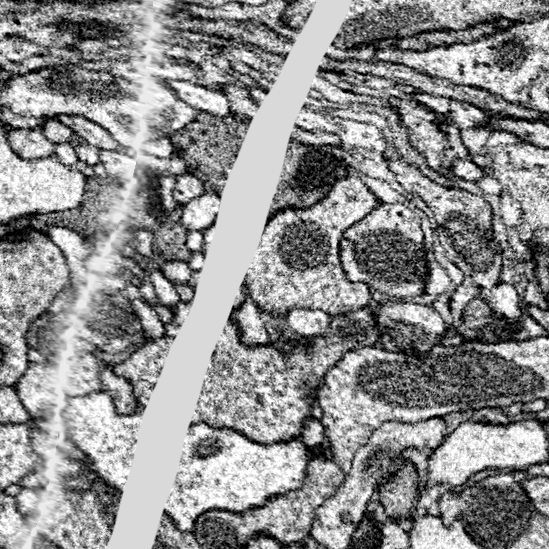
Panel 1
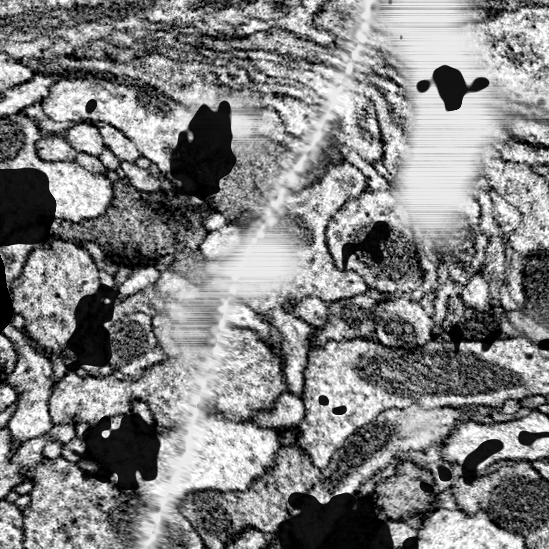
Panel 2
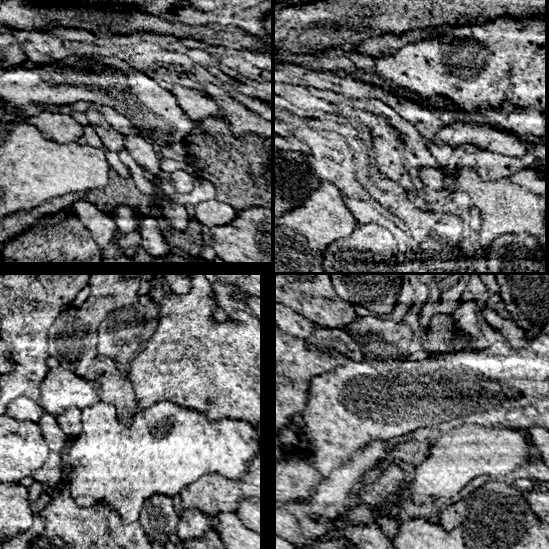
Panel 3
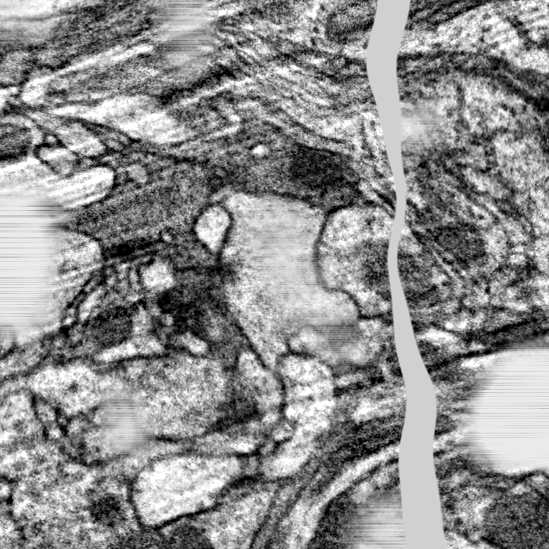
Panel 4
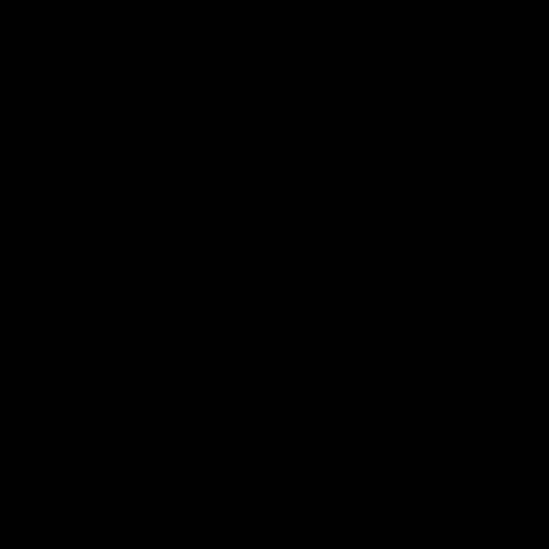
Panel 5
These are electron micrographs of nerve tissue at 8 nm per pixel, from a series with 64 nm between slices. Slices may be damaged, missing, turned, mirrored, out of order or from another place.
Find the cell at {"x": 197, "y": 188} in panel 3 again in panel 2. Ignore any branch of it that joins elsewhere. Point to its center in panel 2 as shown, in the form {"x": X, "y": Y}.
{"x": 214, "y": 221}

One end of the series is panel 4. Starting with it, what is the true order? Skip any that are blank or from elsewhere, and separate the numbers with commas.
4, 2, 1, 3

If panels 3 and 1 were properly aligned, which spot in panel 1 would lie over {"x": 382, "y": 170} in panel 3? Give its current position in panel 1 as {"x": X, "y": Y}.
{"x": 401, "y": 155}

